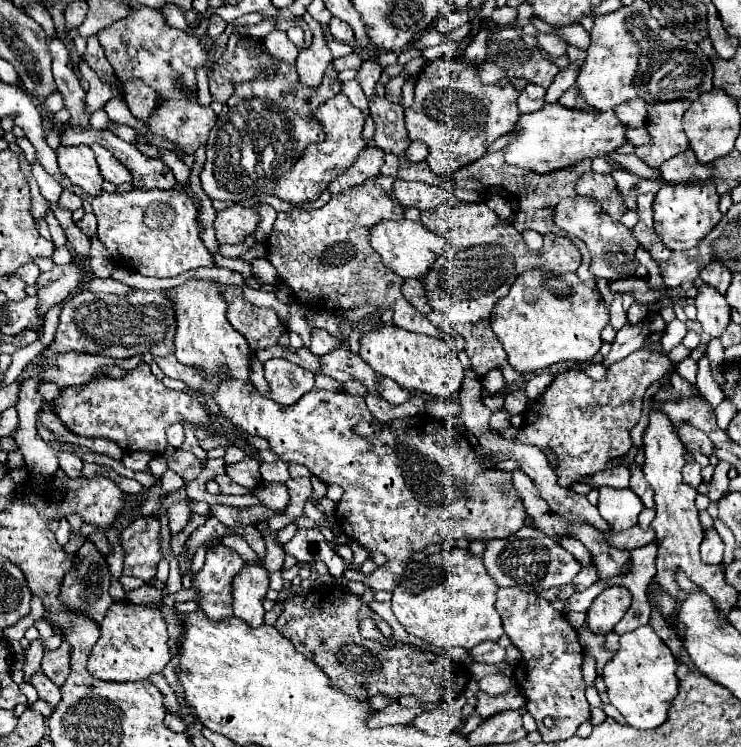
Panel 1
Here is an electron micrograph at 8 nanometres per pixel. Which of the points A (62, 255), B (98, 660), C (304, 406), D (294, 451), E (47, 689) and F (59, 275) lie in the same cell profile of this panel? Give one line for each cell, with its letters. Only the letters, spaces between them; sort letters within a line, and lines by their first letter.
A
B
C D
E
F

